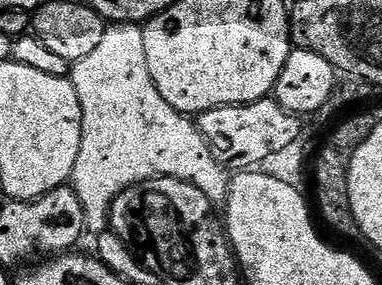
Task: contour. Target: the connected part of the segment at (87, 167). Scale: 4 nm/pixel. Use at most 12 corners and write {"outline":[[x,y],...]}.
{"outline":[[143,28],[72,62],[85,228],[156,177],[214,203],[230,174],[155,87]]}

